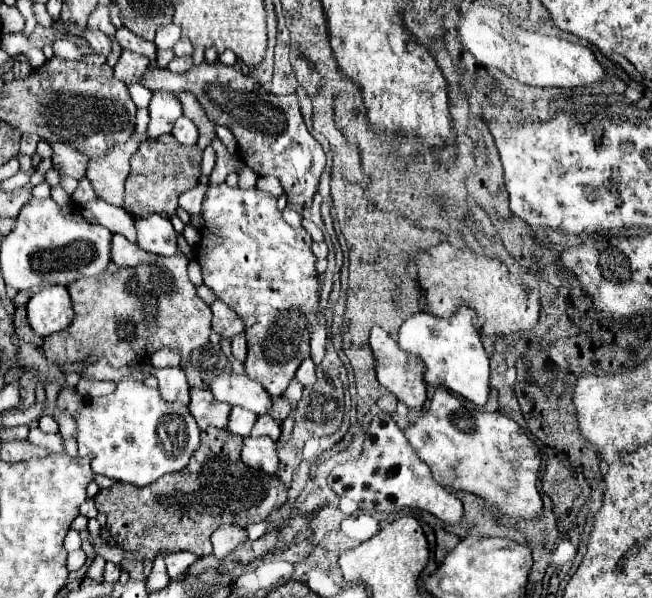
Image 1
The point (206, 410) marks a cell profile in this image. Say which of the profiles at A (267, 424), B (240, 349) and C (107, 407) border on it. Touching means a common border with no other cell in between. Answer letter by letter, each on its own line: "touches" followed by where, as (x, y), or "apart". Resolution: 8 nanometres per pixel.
A: apart
B: apart
C: touches (193, 417)

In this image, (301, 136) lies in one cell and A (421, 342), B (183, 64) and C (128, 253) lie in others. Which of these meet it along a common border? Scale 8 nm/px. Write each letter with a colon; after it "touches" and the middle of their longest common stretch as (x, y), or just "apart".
A: apart
B: touches (177, 72)
C: apart

